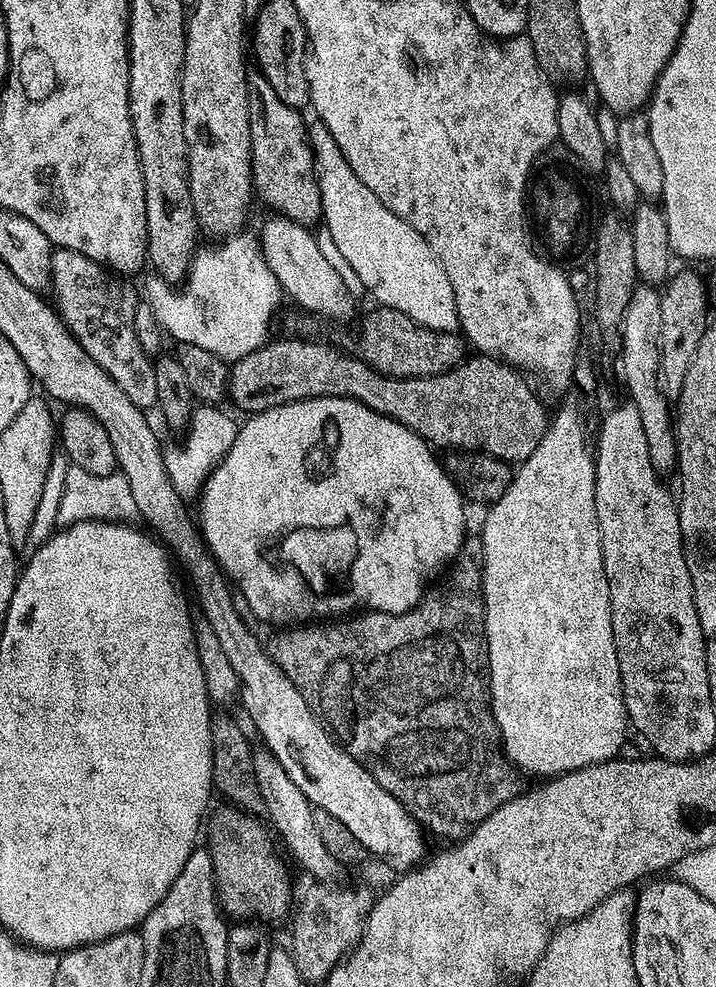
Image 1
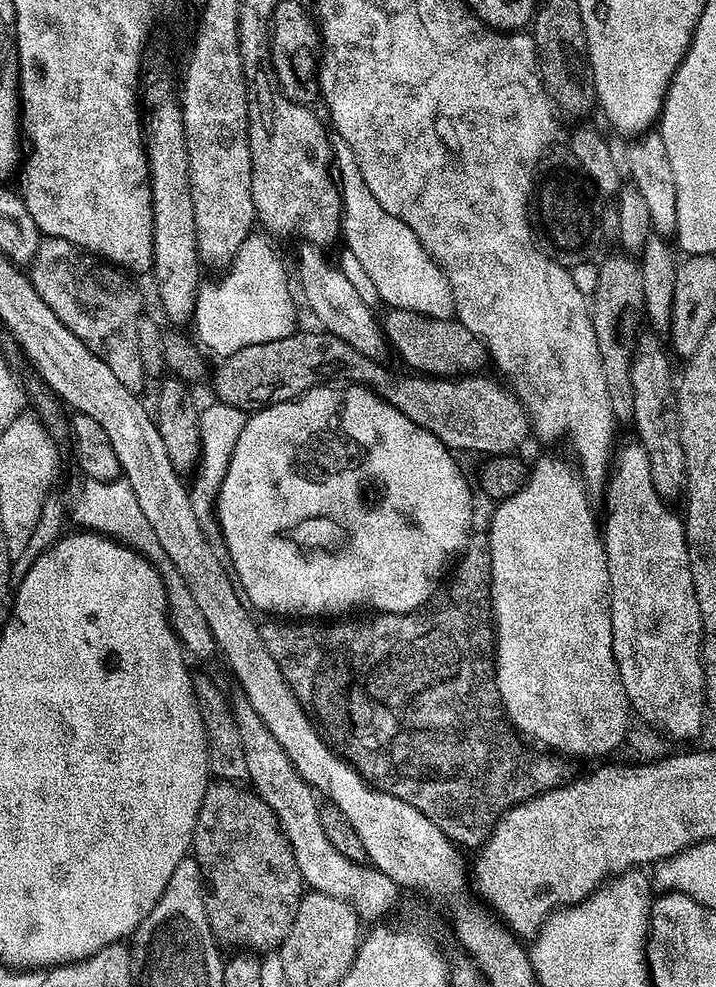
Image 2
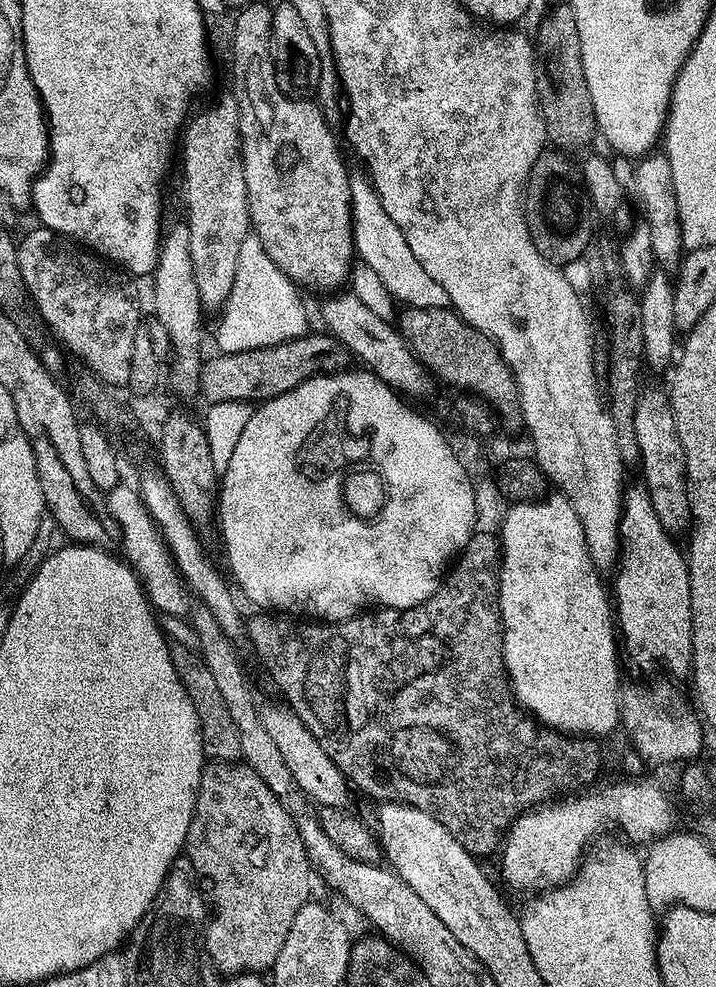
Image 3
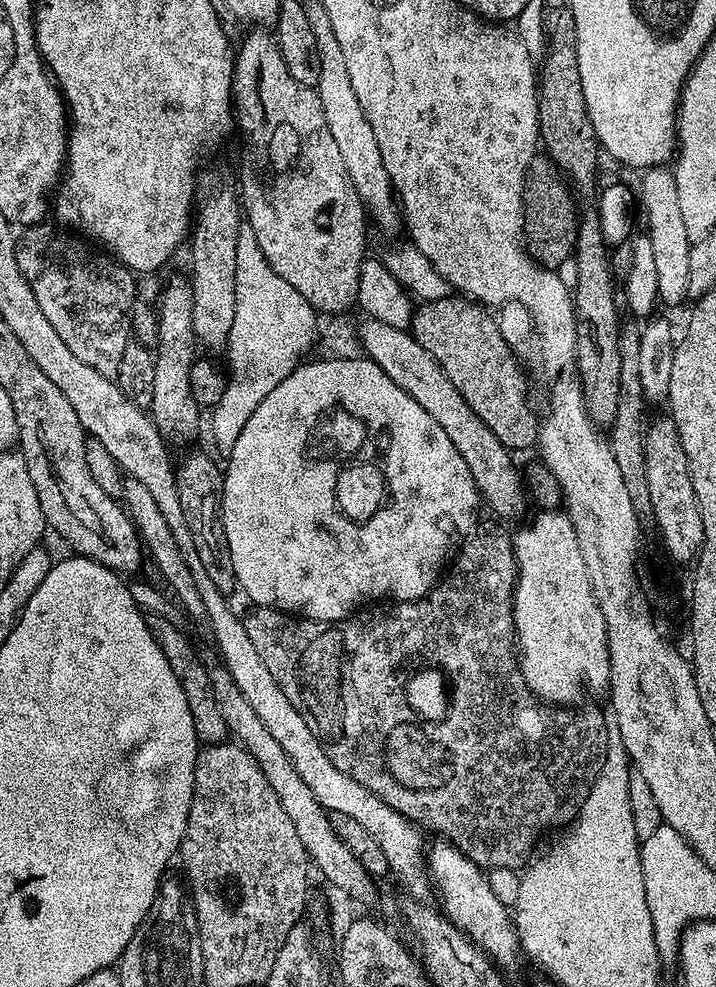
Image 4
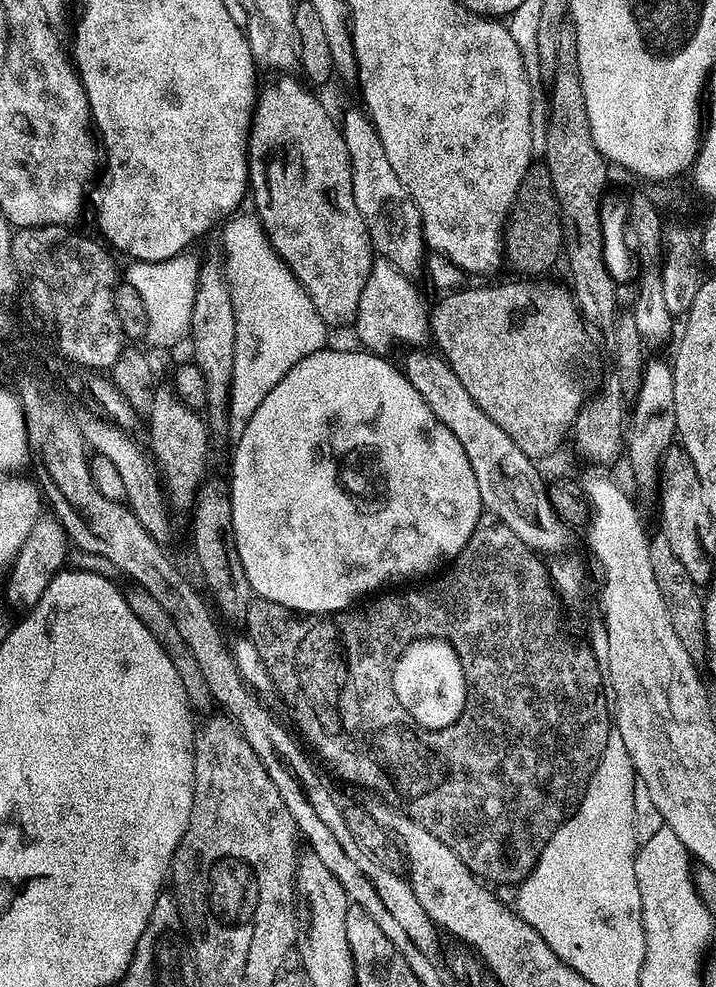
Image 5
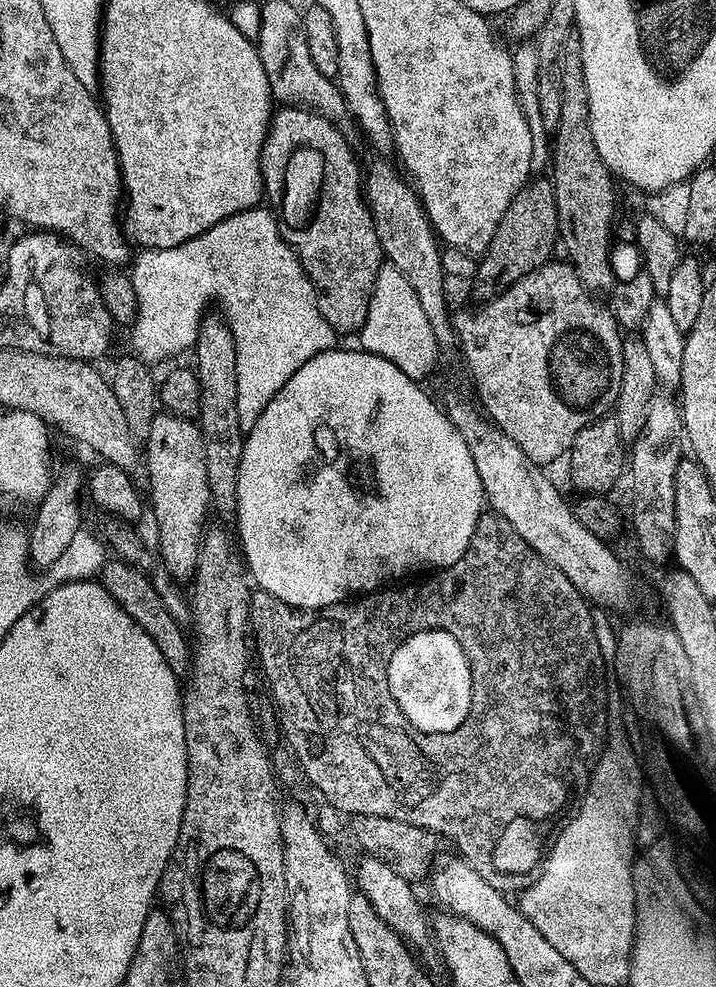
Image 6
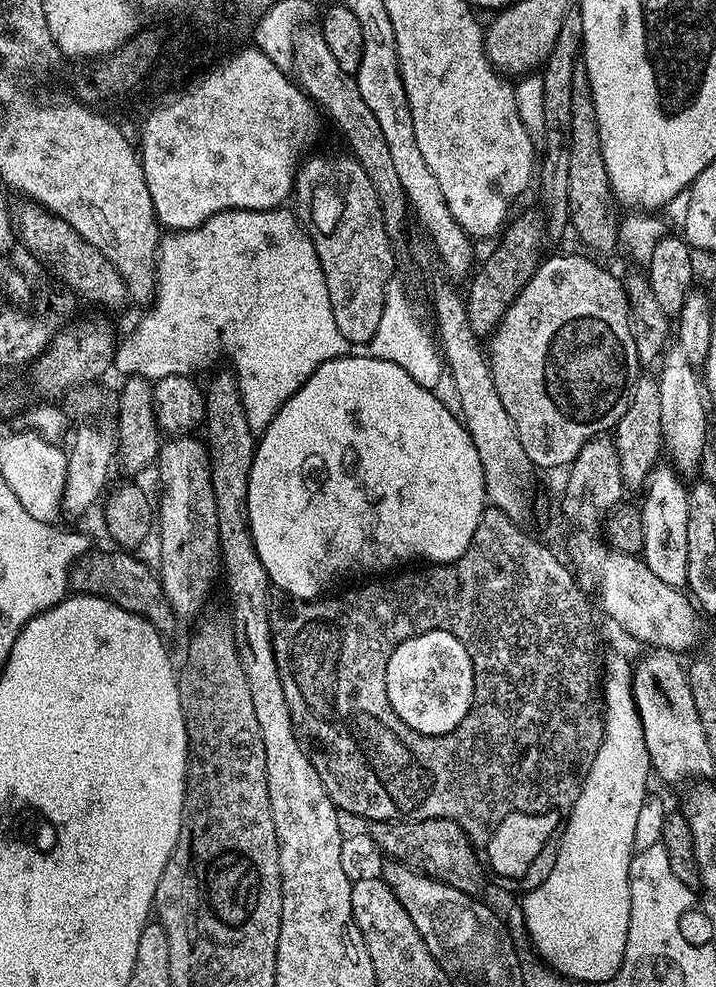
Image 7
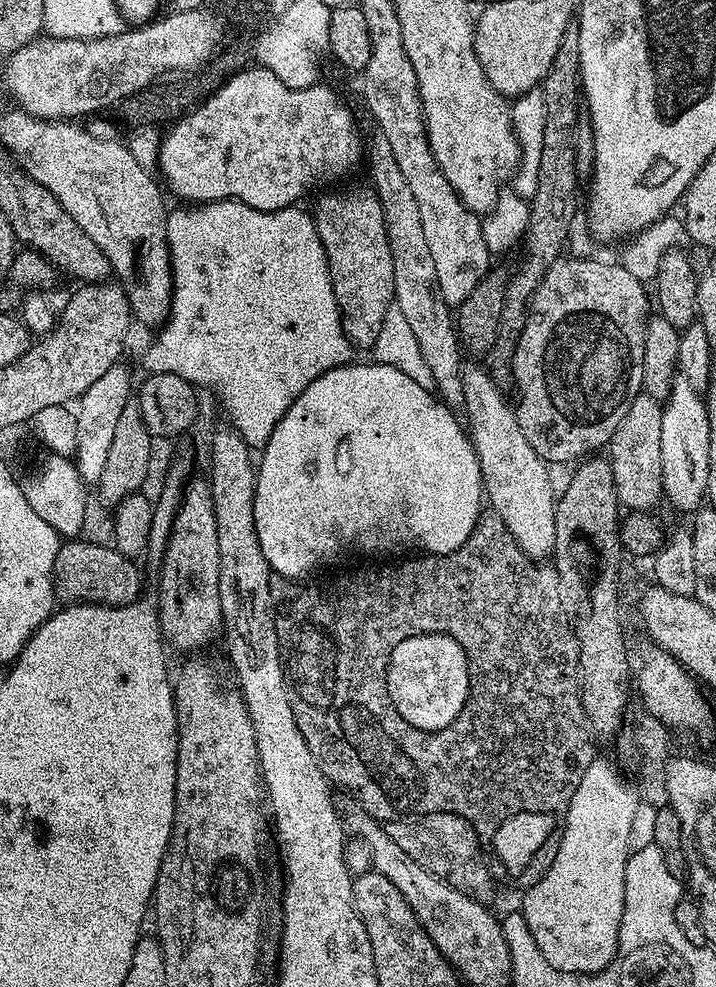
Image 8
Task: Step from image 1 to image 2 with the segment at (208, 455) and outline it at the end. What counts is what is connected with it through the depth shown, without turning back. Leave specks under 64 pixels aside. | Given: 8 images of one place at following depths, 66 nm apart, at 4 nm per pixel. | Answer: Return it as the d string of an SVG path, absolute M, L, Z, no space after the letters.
M212 402L200 413L200 462L194 469L196 477L188 484L190 506L194 506L194 514L198 518L198 526L202 526L202 534L206 534L206 542L210 542L214 554L218 554L218 562L231 565L232 559L220 529L220 519L216 517L216 499L222 490L222 482L230 470L230 458L234 458L234 450L238 446L238 437L246 426L249 413L238 410L229 404Z

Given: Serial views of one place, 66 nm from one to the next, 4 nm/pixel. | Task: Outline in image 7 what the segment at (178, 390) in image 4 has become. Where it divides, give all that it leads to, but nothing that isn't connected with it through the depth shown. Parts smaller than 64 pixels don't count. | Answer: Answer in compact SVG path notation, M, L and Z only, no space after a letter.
M176 434L165 439L154 461L156 476L160 479L158 575L172 612L181 621L191 616L199 617L205 611L204 603L212 592L212 579L215 576L217 579L220 559L218 506L214 506L208 446L203 439L195 440L194 437L192 434Z

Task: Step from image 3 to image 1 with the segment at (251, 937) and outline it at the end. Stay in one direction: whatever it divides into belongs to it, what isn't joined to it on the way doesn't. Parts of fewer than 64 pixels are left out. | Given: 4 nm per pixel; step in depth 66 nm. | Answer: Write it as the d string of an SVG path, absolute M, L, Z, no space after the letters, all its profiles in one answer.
M235 806L224 807L228 808L222 809L213 818L212 829L209 830L206 841L208 853L212 855L214 862L219 907L227 915L229 912L236 916L232 918L255 918L265 922L264 920L280 920L284 915L287 917L293 907L294 896L292 900L288 868L276 853L277 841L273 833L267 827L264 829L247 811Z

